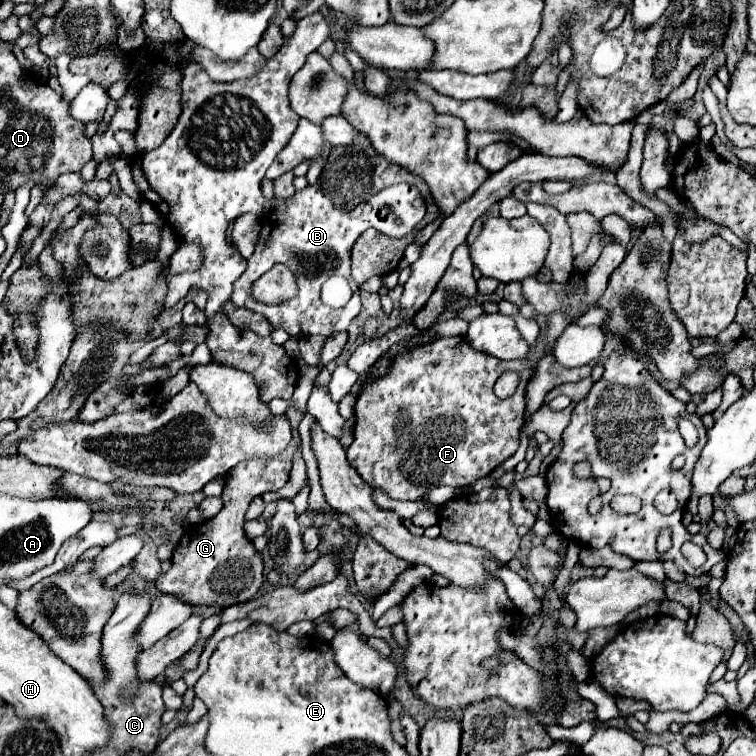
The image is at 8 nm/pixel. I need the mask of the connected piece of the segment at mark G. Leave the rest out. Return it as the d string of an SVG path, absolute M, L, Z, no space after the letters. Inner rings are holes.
M288 406L286 418L294 428L290 446L278 458L268 458L268 460L250 458L234 466L234 470L230 470L222 492L224 500L222 510L214 518L186 528L184 536L180 538L174 550L172 568L164 572L156 582L156 588L160 592L174 594L188 604L220 606L220 608L248 602L250 598L256 596L256 592L262 586L264 564L260 554L254 550L252 542L244 534L244 514L254 496L260 496L264 492L276 492L288 482L288 474L292 468L292 454L300 442L298 424L302 422L302 412L296 406Z

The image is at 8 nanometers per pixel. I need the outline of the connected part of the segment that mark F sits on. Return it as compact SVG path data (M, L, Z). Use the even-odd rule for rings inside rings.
M584 278L580 282L568 282L566 292L566 310L556 310L546 316L546 328L540 330L540 336L534 346L530 346L528 356L522 360L502 362L490 354L476 354L466 338L450 336L436 338L428 344L416 344L408 352L398 354L390 360L388 372L364 384L356 400L356 424L354 424L354 442L346 450L350 466L368 482L370 486L382 488L394 500L420 500L426 492L438 486L470 486L478 478L488 476L498 464L508 460L518 450L518 430L524 422L524 390L532 378L532 364L538 364L540 358L548 356L548 348L558 340L562 330L572 322L578 312L580 300L586 294ZM504 370L516 370L520 374L520 386L514 396L500 400L492 392L494 382Z

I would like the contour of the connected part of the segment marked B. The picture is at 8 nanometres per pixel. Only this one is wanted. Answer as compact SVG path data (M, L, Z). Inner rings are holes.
M396 184L390 188L384 188L382 192L374 194L370 200L360 202L354 208L348 206L336 206L330 198L326 198L320 190L320 186L306 186L304 190L296 192L290 198L290 204L282 212L268 212L260 218L262 232L256 244L254 254L248 258L246 272L234 282L234 294L232 304L236 308L254 310L258 314L264 314L266 320L274 330L284 330L290 336L302 338L302 336L330 336L336 332L348 330L350 322L360 312L360 294L358 284L350 276L350 252L356 242L356 238L366 232L368 228L378 228L378 232L390 236L390 238L402 238L408 232L412 232L420 220L426 214L426 202L416 186L410 184ZM400 220L400 224L396 224ZM276 262L282 262L290 266L290 270L298 278L298 296L294 296L288 302L282 302L278 306L260 304L250 296L252 282L268 272ZM330 276L344 276L348 278L354 296L344 308L330 308L320 300L320 288Z

